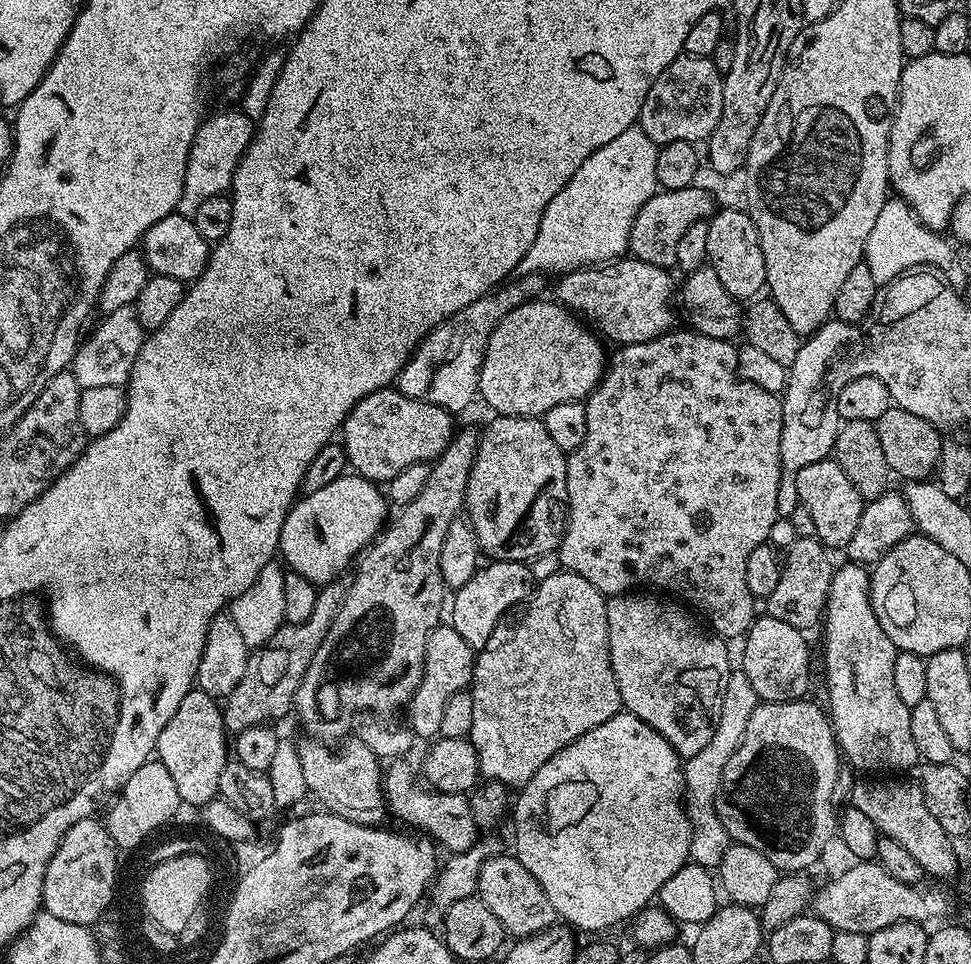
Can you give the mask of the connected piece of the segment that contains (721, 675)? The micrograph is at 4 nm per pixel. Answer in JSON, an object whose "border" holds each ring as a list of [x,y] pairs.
{"border":[[[621,594],[606,600],[610,662],[618,682],[623,711],[642,718],[642,722],[662,734],[681,758],[698,754],[698,750],[714,738],[714,726],[718,726],[718,714],[722,714],[722,694],[726,694],[730,671],[729,645],[724,637],[705,630],[699,623],[696,625],[691,618],[687,607],[656,594]]]}

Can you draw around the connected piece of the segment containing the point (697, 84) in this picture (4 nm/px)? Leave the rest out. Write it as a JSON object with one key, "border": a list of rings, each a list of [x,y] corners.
{"border":[[[681,54],[658,74],[646,102],[642,102],[638,127],[657,146],[670,142],[704,142],[722,118],[724,78],[707,56]]]}

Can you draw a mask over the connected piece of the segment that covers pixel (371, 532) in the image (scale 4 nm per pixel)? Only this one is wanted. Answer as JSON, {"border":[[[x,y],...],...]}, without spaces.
{"border":[[[346,472],[329,485],[314,491],[313,494],[303,495],[297,499],[289,508],[283,520],[282,530],[279,532],[278,550],[287,562],[285,565],[317,586],[323,586],[337,579],[342,574],[340,572],[349,563],[350,566],[353,560],[379,537],[387,523],[388,506],[378,488],[377,483],[358,476],[356,473]]]}

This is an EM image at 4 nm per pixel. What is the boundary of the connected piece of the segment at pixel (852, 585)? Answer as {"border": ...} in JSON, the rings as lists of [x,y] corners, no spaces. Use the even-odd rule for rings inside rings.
{"border":[[[844,562],[832,573],[828,591],[828,607],[822,618],[824,628],[824,680],[828,683],[827,711],[830,713],[832,730],[836,733],[836,743],[843,759],[848,760],[864,774],[900,774],[903,768],[917,767],[920,760],[918,746],[910,734],[910,714],[912,710],[898,698],[894,690],[894,658],[897,649],[883,633],[878,618],[871,606],[869,592],[869,569],[862,564]]]}

